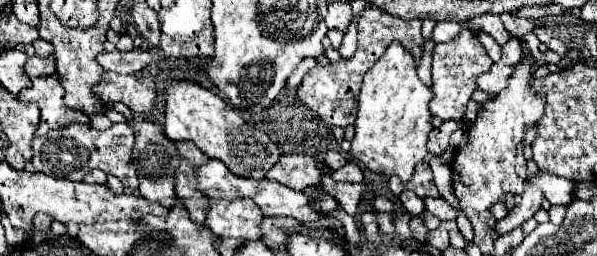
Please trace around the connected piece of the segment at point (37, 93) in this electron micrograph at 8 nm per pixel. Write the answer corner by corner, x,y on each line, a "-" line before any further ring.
44,76
32,80
32,88
28,90
28,100
36,102
40,108
40,126
36,130
36,136
44,136
50,130
64,128
68,124
90,124
86,114
80,114
76,110
68,110
62,102
64,88
58,84
56,76

